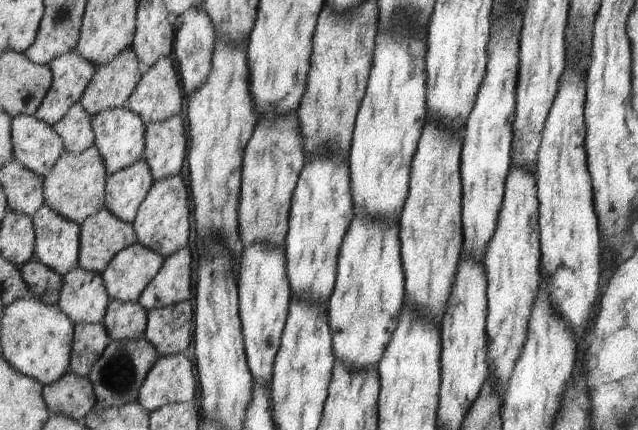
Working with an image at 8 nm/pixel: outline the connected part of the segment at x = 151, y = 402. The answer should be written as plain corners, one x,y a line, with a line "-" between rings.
181,354
158,359
140,389
138,402
151,413
169,404
193,404
197,399
195,365

